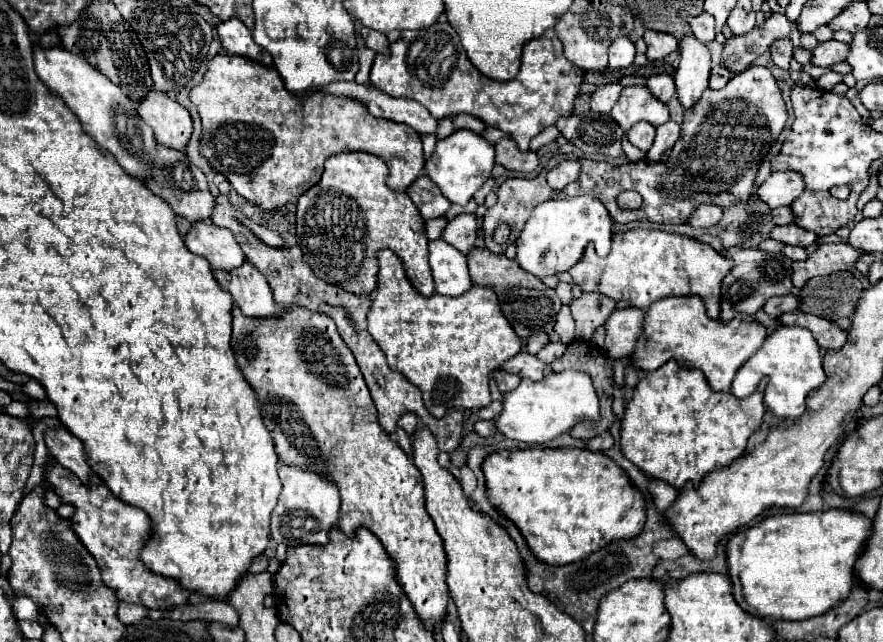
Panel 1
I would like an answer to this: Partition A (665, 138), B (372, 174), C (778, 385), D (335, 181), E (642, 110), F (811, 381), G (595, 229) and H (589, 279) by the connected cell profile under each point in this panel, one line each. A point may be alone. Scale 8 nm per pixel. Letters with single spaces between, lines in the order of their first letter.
A
B D
C F
E
G
H

